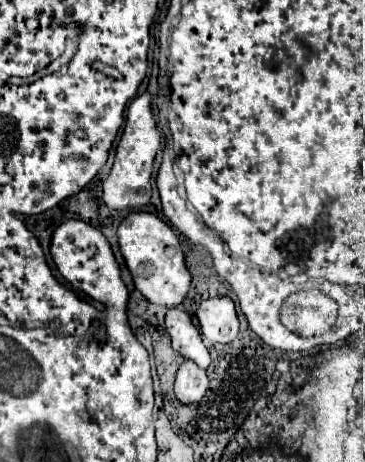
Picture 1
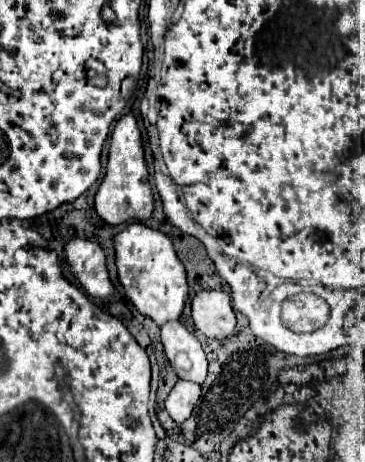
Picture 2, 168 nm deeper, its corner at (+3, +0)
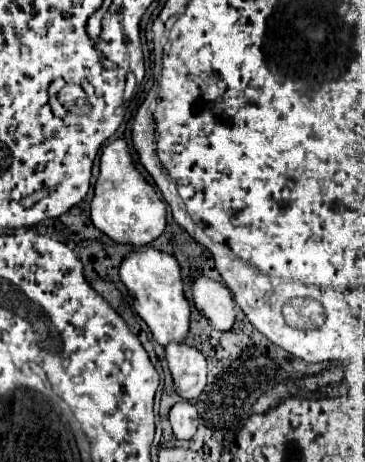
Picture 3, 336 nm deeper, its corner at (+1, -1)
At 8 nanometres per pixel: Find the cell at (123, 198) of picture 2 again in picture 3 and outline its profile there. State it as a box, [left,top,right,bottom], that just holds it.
[90,137,166,245]

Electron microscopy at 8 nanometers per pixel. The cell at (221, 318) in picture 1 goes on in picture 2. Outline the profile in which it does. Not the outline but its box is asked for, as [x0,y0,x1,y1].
[192,290,236,338]

